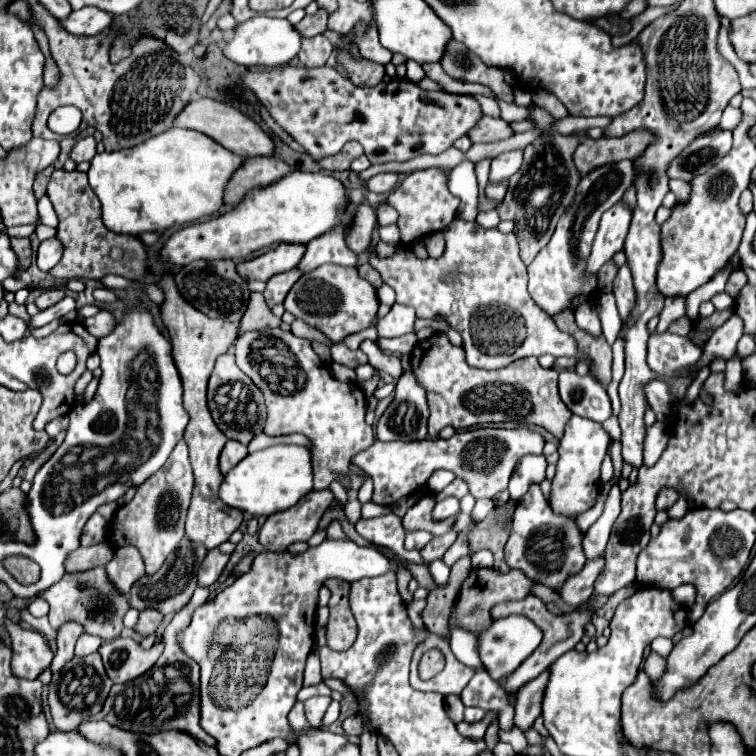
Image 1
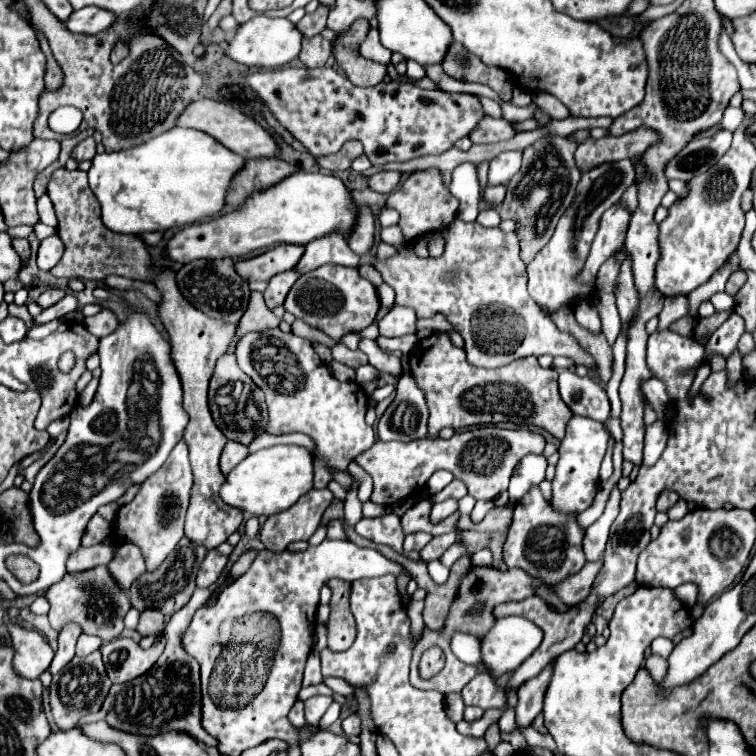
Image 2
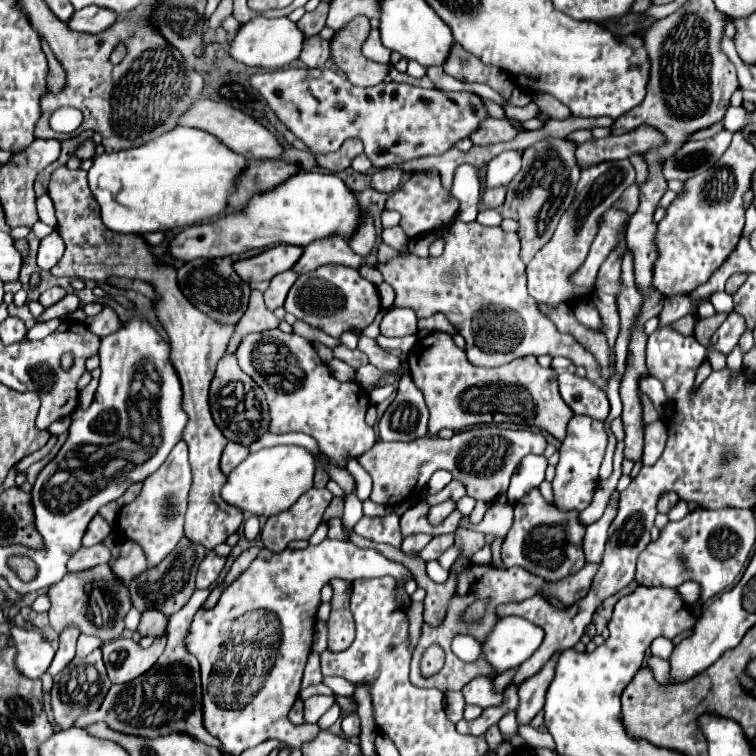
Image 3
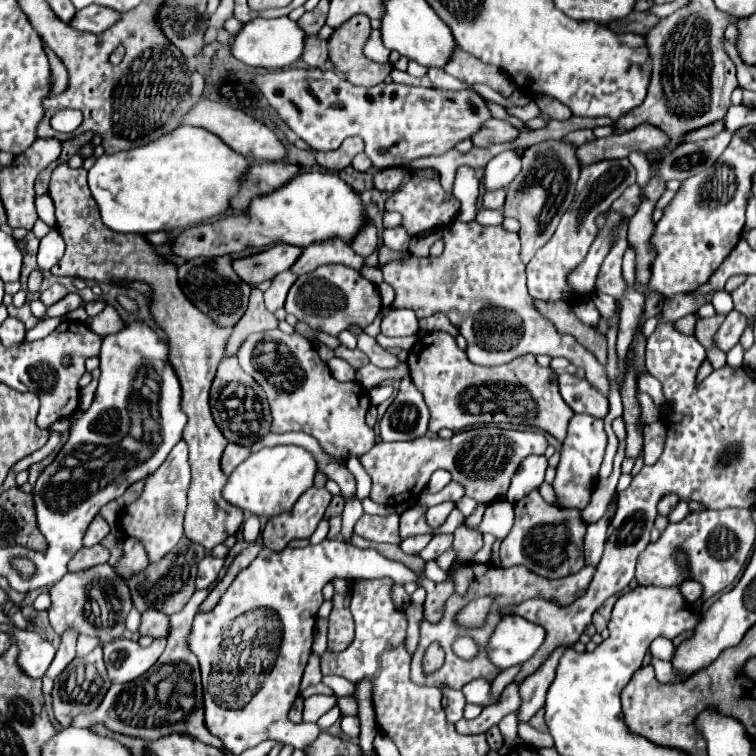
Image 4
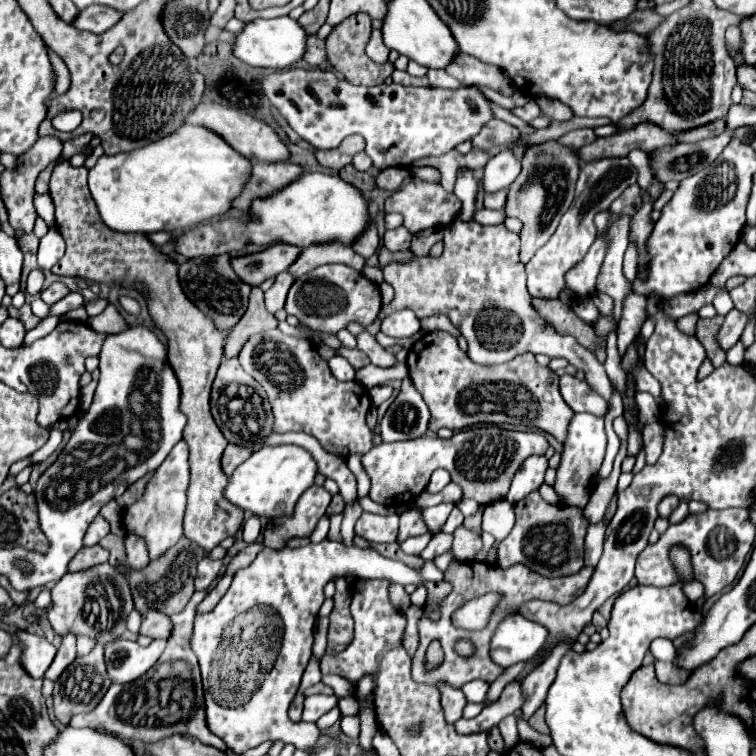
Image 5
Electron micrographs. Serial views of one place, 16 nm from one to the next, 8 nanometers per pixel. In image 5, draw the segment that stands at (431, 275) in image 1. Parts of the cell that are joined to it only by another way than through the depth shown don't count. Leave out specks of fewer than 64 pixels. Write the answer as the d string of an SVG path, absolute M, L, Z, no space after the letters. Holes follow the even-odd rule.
M460 222L444 228L444 252L440 258L414 258L406 264L388 264L384 270L384 280L394 288L394 300L386 306L382 306L378 320L382 322L386 316L400 312L400 310L414 310L418 318L428 318L434 314L444 314L450 318L450 322L462 332L462 336L468 340L468 356L478 364L502 364L512 360L518 354L532 352L532 354L546 354L550 358L564 358L568 364L572 364L578 370L584 370L588 386L598 392L606 404L608 412L612 408L612 382L608 380L604 366L598 362L598 358L584 346L580 346L572 336L556 334L552 326L548 326L532 308L530 294L526 290L526 272L524 264L518 260L520 252L520 238L518 234L510 232L504 224L496 226L482 226L476 222Z

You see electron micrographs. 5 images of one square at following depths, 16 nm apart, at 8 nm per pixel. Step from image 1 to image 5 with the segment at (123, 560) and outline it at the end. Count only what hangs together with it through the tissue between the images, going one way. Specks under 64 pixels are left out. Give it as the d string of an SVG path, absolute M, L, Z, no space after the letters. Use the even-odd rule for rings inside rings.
M134 532L126 534L126 554L128 554L126 562L132 568L144 568L144 564L150 562L146 540Z

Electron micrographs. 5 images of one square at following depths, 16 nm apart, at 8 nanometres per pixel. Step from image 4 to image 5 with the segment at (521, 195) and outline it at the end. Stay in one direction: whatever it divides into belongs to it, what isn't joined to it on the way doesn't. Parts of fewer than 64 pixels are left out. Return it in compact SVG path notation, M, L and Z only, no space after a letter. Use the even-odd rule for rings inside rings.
M548 140L532 146L526 158L522 160L522 172L508 188L508 204L504 212L524 222L524 228L520 232L522 262L528 262L534 256L534 252L550 240L562 214L568 210L568 206L574 200L574 184L576 184L578 168L572 152L574 152L572 148L560 146L556 140Z

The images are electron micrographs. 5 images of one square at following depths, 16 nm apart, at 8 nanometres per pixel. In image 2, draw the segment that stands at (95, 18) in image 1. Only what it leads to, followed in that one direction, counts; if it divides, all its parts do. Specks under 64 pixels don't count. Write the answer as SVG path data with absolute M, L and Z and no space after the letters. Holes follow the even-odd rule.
M88 6L82 10L76 10L64 24L68 30L78 32L78 34L98 34L108 30L114 22L116 22L116 14L96 8L96 6Z

